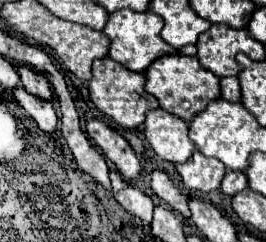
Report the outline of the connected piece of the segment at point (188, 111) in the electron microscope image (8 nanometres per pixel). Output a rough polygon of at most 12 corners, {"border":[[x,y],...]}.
{"border":[[162,56],[146,92],[186,122],[220,98],[196,56]]}

